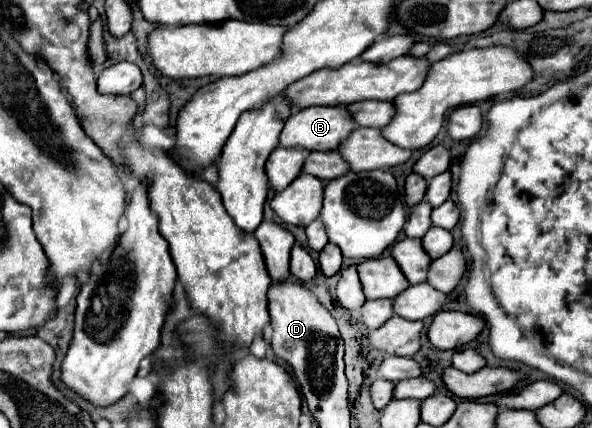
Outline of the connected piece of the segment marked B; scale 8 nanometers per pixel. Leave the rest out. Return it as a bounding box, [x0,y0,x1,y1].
[281,104,357,150]

